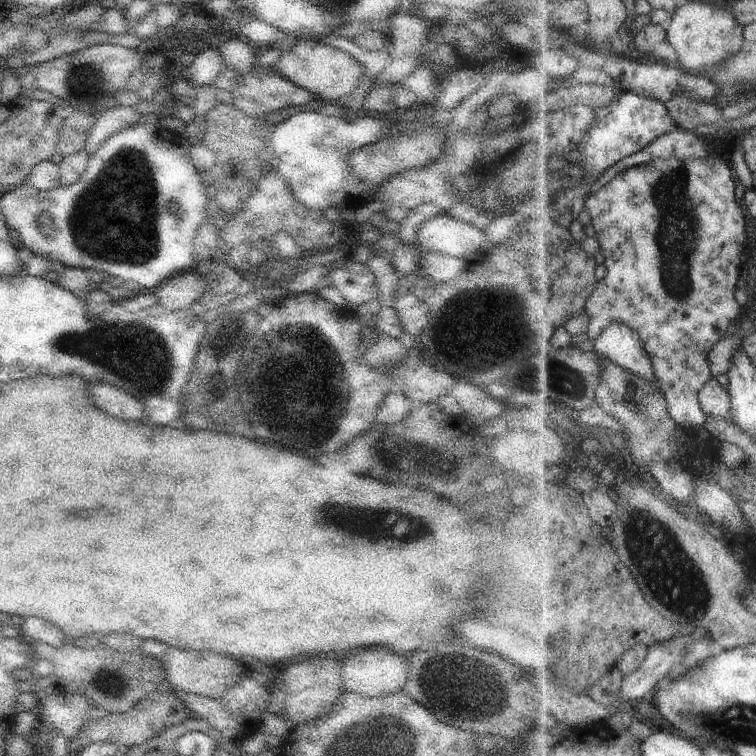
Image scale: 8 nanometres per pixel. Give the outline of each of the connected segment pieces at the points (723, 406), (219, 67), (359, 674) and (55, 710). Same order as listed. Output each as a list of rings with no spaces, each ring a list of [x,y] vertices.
[[[714,377],[707,386],[700,391],[700,404],[704,412],[712,418],[732,420],[734,416],[732,392]]]
[[[209,47],[204,52],[197,54],[191,66],[187,68],[188,84],[208,86],[216,82],[216,78],[224,72],[227,64],[218,48]]]
[[[372,646],[354,652],[343,662],[343,682],[348,692],[361,693],[365,696],[378,697],[400,692],[406,686],[410,672],[409,656],[396,654],[391,647]]]
[[[56,690],[41,696],[38,712],[41,717],[54,725],[54,730],[69,741],[78,734],[84,723],[93,720],[91,715],[96,704],[88,700],[84,694],[69,694]]]

